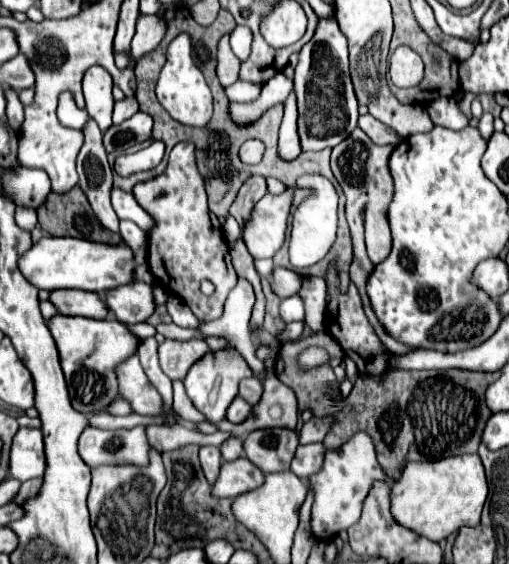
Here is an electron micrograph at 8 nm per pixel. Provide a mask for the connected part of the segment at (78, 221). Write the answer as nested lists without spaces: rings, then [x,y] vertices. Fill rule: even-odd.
[[[76,185],[72,187],[68,193],[50,193],[46,197],[48,201],[44,201],[44,205],[38,207],[38,223],[44,231],[48,231],[54,237],[78,237],[78,239],[88,239],[88,241],[98,241],[98,243],[110,243],[116,245],[122,239],[118,237],[118,233],[108,233],[106,229],[100,225],[100,221],[96,219],[96,215],[92,213],[92,207],[84,195],[84,191]]]

